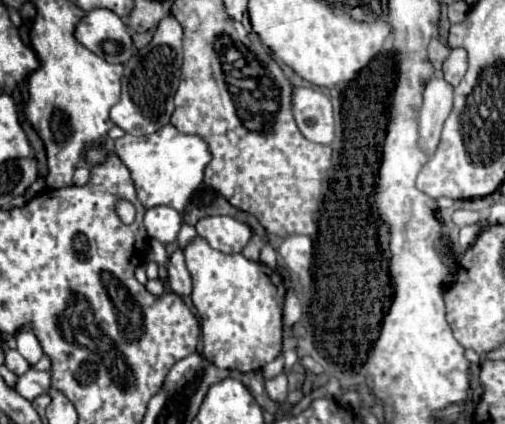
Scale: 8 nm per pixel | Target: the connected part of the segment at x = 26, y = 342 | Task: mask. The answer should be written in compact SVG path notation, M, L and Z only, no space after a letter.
M20 330L20 332L16 334L16 344L18 344L18 352L20 352L32 366L44 356L44 352L42 352L42 348L40 348L40 344L38 344L38 340L36 340L36 336L34 336L32 330Z

